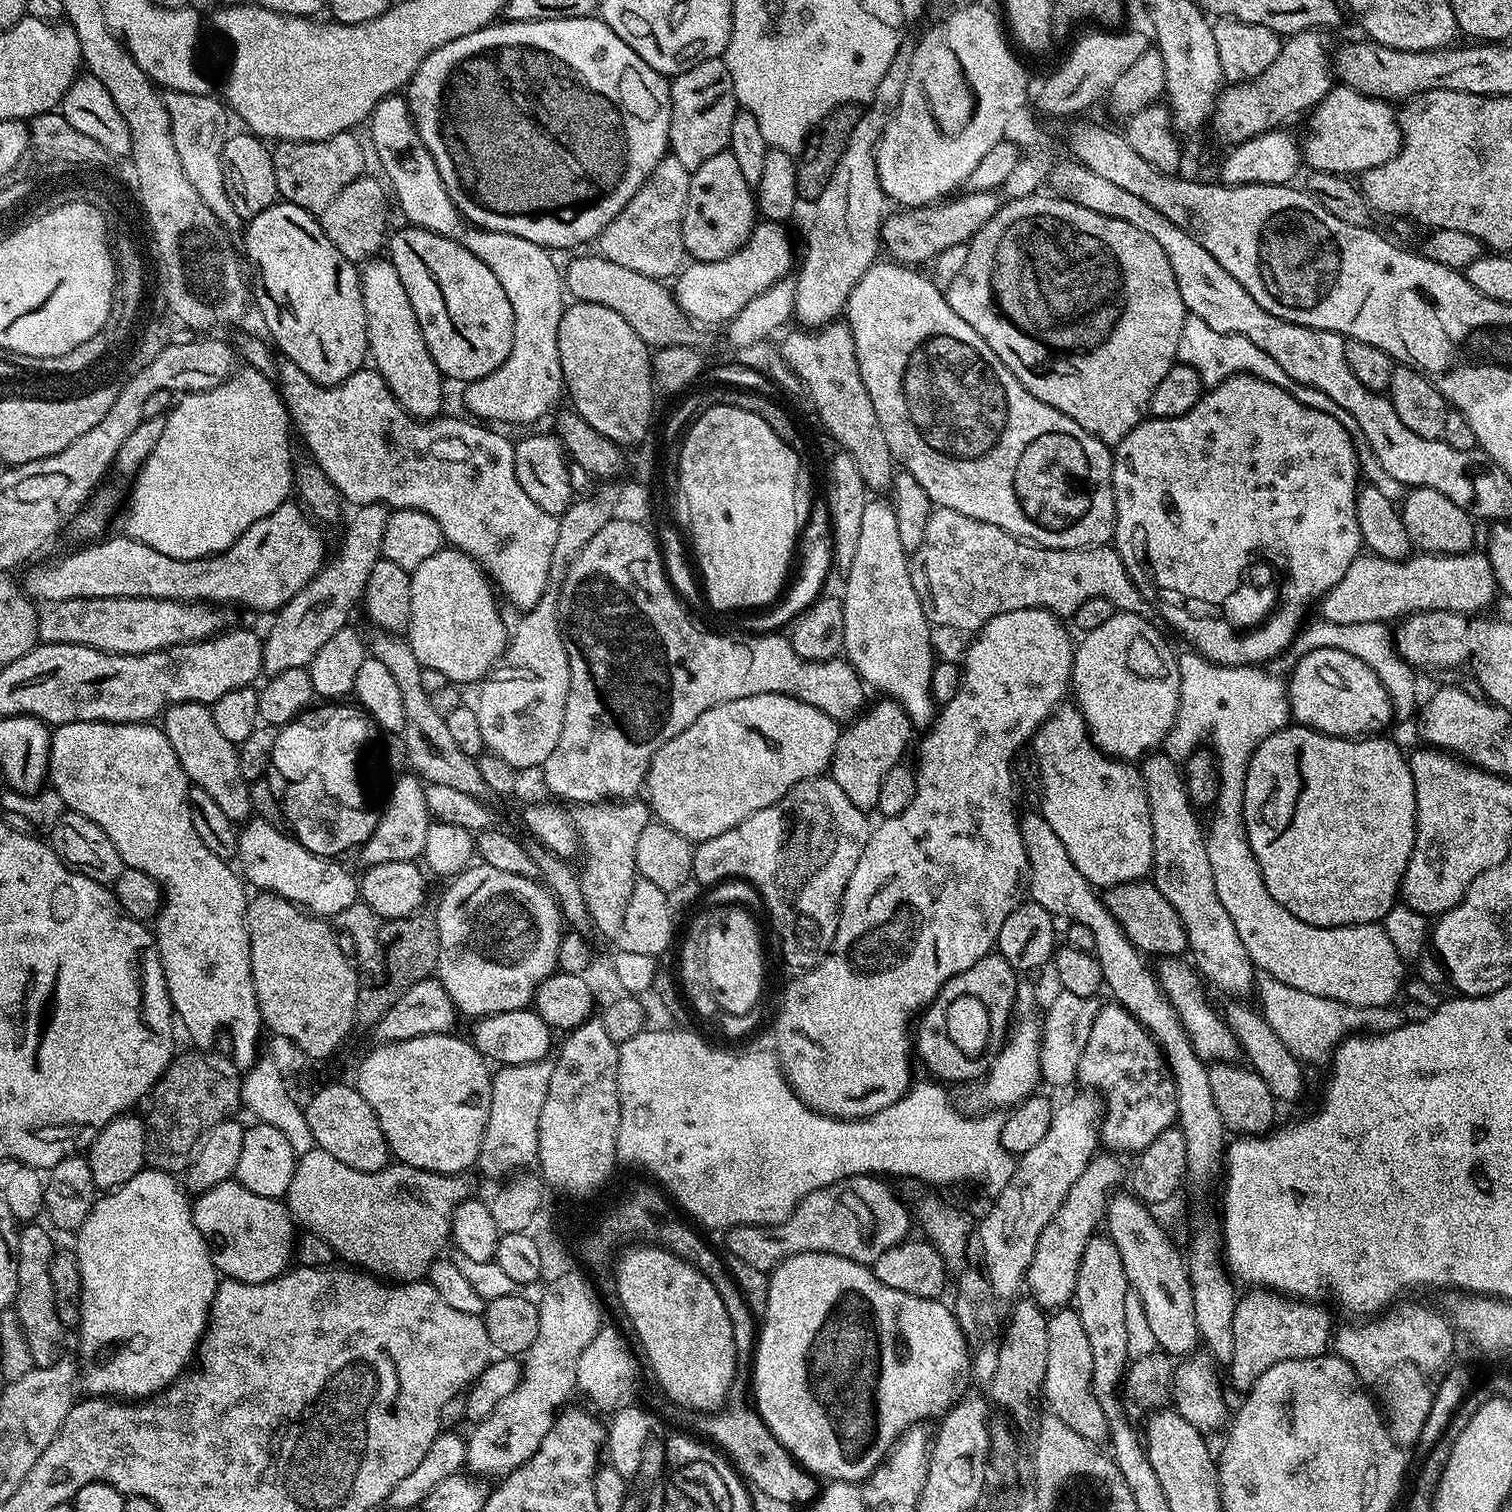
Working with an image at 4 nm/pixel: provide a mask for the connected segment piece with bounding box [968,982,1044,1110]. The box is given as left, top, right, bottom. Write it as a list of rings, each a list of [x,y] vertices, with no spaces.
[[[1024,982],[1016,985],[1016,1006],[1014,1019],[1010,1025],[1008,1039],[1004,1041],[1003,1050],[996,1055],[996,1061],[988,1067],[988,1072],[975,1085],[968,1096],[969,1104],[974,1110],[1011,1109],[1037,1091],[1036,1083],[1041,1083],[1040,1042],[1044,1038],[1044,1021],[1042,1008],[1036,1005],[1036,988]]]

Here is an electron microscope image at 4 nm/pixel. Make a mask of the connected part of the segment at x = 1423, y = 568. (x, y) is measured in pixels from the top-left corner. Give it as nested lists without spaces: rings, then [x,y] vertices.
[[[1483,551],[1426,552],[1406,560],[1361,554],[1350,570],[1319,601],[1319,615],[1330,622],[1396,622],[1414,612],[1446,610],[1480,614],[1498,596],[1496,574]]]

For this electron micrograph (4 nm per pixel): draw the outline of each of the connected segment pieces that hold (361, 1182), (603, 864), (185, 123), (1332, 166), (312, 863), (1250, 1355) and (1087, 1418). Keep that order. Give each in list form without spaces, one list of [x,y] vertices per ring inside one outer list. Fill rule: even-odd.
[[[313,1146],[308,1152],[299,1153],[296,1161],[296,1169],[294,1170],[294,1178],[290,1178],[290,1186],[286,1193],[286,1203],[289,1212],[292,1214],[293,1221],[304,1232],[313,1232],[318,1238],[322,1238],[322,1242],[328,1244],[329,1249],[333,1253],[336,1252],[341,1256],[343,1263],[348,1266],[355,1266],[360,1270],[367,1270],[371,1275],[377,1278],[383,1278],[388,1282],[420,1282],[428,1275],[431,1264],[438,1259],[444,1252],[444,1243],[449,1243],[452,1235],[452,1219],[454,1218],[454,1210],[462,1203],[463,1200],[469,1199],[467,1175],[459,1176],[443,1176],[437,1172],[430,1170],[418,1170],[409,1164],[399,1162],[389,1163],[387,1168],[378,1170],[377,1172],[363,1172],[362,1170],[354,1170],[350,1166],[346,1166],[346,1162],[338,1162],[338,1158],[334,1158],[334,1154],[326,1154],[326,1150]]]
[[[633,798],[623,802],[581,804],[575,811],[571,813],[571,818],[576,825],[578,844],[582,852],[588,855],[584,865],[578,868],[588,918],[593,929],[596,927],[602,935],[615,938],[622,927],[632,886],[638,879],[638,834],[642,834],[642,830],[646,830],[650,823],[650,808],[643,799]]]
[[[181,92],[163,93],[164,105],[170,114],[170,130],[174,134],[174,150],[178,150],[178,159],[182,162],[182,170],[186,178],[190,178],[190,186],[198,190],[198,198],[206,206],[210,206],[210,214],[218,218],[218,222],[226,229],[235,230],[241,227],[242,221],[238,210],[230,203],[230,194],[226,194],[224,167],[222,166],[222,150],[228,128],[229,109],[223,99],[215,100],[212,94],[182,94]]]
[[[1337,83],[1320,99],[1308,118],[1308,137],[1302,140],[1302,160],[1313,172],[1336,172],[1340,176],[1352,172],[1363,174],[1374,166],[1382,166],[1400,152],[1402,137],[1397,109],[1387,100],[1367,96],[1342,83]]]
[[[249,819],[239,829],[236,854],[243,879],[251,887],[253,884],[253,889],[278,894],[292,904],[299,904],[304,911],[314,916],[334,918],[342,910],[346,910],[346,906],[357,903],[357,877],[351,876],[340,865],[339,859],[319,856],[306,850],[306,846],[297,842],[295,835],[276,828],[264,820]]]
[[[1248,1290],[1239,1297],[1234,1310],[1234,1358],[1226,1365],[1226,1376],[1232,1379],[1234,1387],[1240,1394],[1247,1394],[1252,1384],[1270,1370],[1270,1366],[1278,1366],[1278,1362],[1305,1360],[1311,1356],[1322,1356],[1329,1351],[1330,1341],[1334,1336],[1332,1316],[1320,1302],[1309,1302],[1289,1298],[1275,1290]]]
[[[1065,1306],[1055,1309],[1048,1316],[1043,1403],[1048,1403],[1047,1409],[1066,1422],[1075,1434],[1080,1434],[1091,1442],[1104,1442],[1108,1439],[1106,1414],[1102,1414],[1102,1406],[1098,1406],[1098,1398],[1094,1396],[1093,1374],[1094,1361],[1090,1355],[1090,1338],[1086,1338],[1086,1330],[1082,1330],[1082,1322],[1078,1319],[1075,1308]]]

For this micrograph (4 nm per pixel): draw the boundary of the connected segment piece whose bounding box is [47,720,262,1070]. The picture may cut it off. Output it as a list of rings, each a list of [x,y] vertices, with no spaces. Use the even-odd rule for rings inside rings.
[[[103,720],[59,725],[51,733],[47,779],[62,794],[65,809],[90,818],[90,822],[106,830],[106,838],[114,842],[127,867],[142,870],[158,881],[162,903],[154,921],[154,935],[175,1015],[200,1050],[208,1050],[204,1048],[215,1042],[216,1031],[225,1028],[237,1066],[240,1070],[249,1069],[258,1059],[256,1047],[262,1033],[258,1002],[251,986],[247,917],[250,896],[244,893],[246,884],[237,869],[218,854],[210,854],[202,838],[198,838],[198,830],[190,822],[190,781],[163,727],[152,722],[109,724]]]

